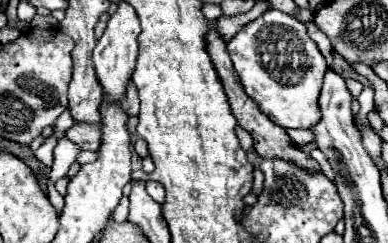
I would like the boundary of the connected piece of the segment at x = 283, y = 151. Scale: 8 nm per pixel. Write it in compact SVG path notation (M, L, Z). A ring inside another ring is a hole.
M214 27L208 31L206 41L208 41L208 53L210 53L212 61L214 61L214 67L216 67L218 75L220 75L222 85L224 85L224 91L226 91L226 95L228 95L232 113L234 113L234 117L238 119L238 125L240 125L244 131L248 131L248 133L252 135L256 153L258 153L260 157L278 157L278 159L286 159L286 161L292 161L294 165L298 165L300 169L310 169L310 173L314 173L314 171L320 173L320 165L318 165L308 153L300 151L300 149L296 147L296 143L288 137L288 133L286 133L282 127L274 125L274 123L258 109L258 105L254 105L254 101L250 101L250 97L246 97L246 93L244 93L244 89L242 89L240 81L238 81L238 75L234 73L234 65L232 65L228 53L226 53L226 43L222 41L222 37L216 33Z

